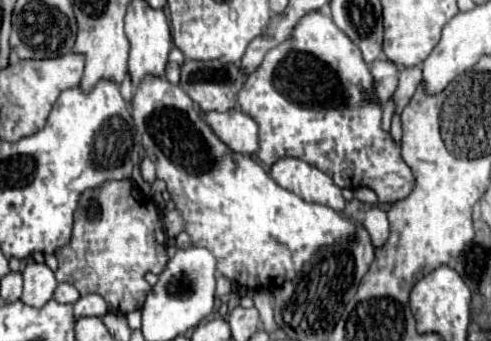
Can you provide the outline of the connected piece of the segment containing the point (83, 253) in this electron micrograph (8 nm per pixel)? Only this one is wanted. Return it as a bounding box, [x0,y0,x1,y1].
[56,181,168,313]

